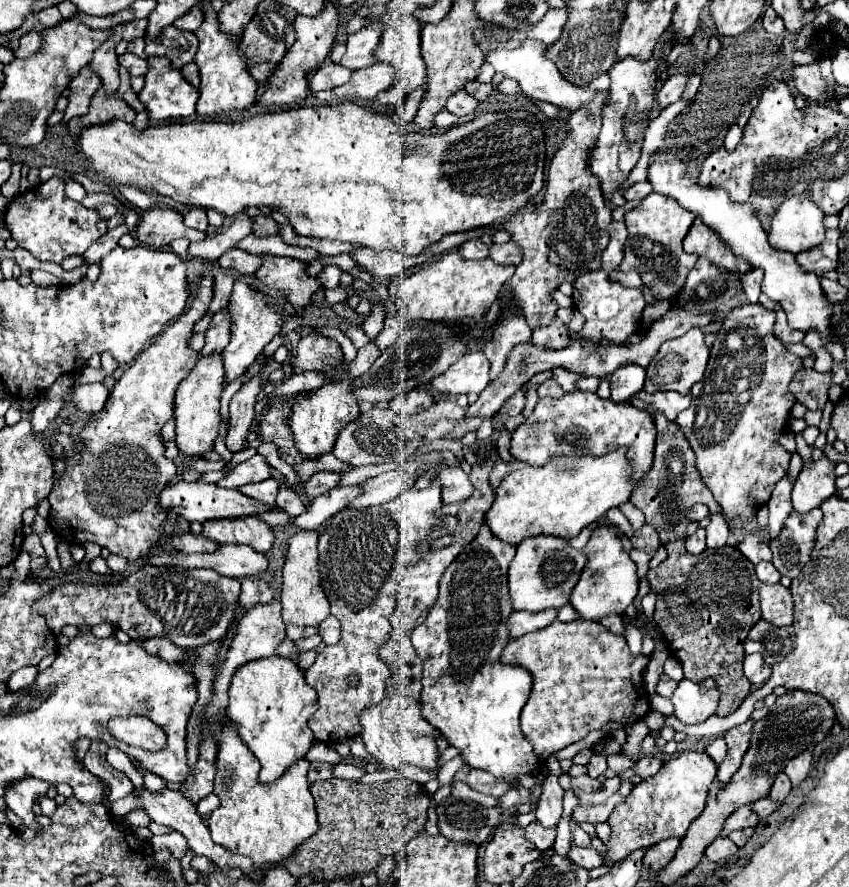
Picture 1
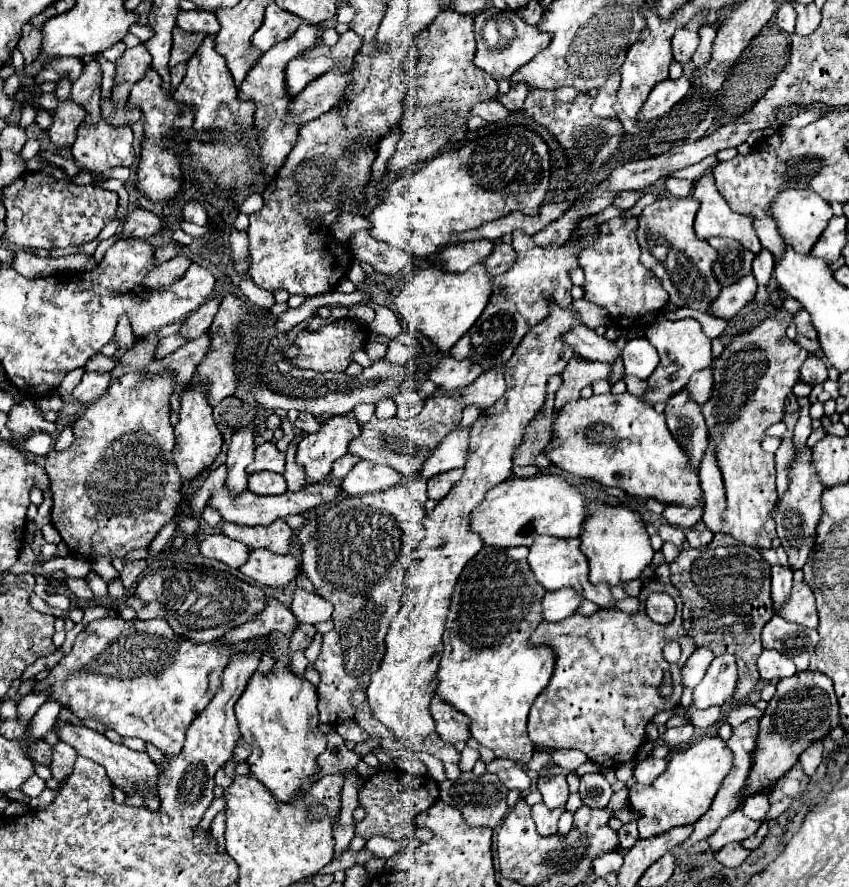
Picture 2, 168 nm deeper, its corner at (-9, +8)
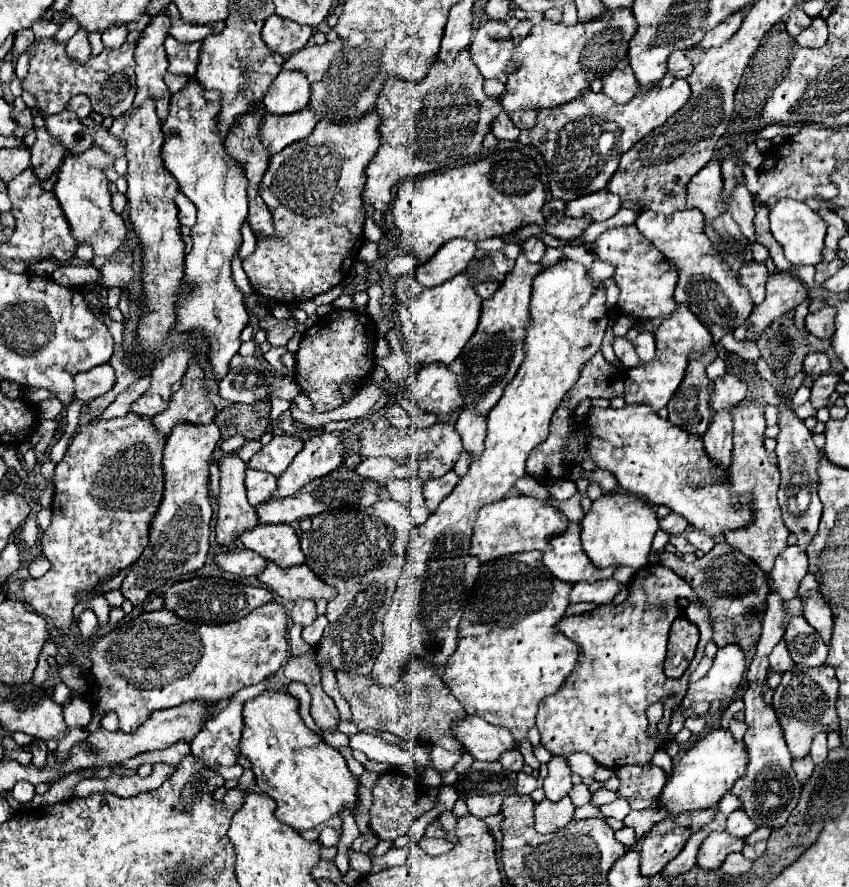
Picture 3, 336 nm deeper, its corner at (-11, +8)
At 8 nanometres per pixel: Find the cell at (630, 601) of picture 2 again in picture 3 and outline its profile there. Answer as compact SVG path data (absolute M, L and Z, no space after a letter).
M604 579L604 581L596 581L596 583L580 581L580 583L572 585L570 603L596 603L596 605L606 605L606 603L612 603L614 595L620 589L622 589L622 585L616 583L614 579Z

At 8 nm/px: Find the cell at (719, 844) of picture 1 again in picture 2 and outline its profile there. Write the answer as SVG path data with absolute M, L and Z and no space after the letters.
M730 843L730 845L722 847L722 851L716 853L716 861L726 867L738 867L748 855L750 855L750 851L746 851L740 843Z

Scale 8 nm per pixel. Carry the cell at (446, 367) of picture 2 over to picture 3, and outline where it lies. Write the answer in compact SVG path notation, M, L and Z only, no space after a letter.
M444 363L424 365L410 387L412 399L422 411L446 415L462 405L458 377Z

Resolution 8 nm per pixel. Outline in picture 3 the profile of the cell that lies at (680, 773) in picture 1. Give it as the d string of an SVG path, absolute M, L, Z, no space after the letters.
M714 729L704 739L700 739L684 757L680 757L678 763L674 763L672 775L668 777L660 793L660 803L666 807L670 815L716 807L718 799L732 789L734 781L740 779L744 771L746 771L744 743L734 743L730 731L726 729Z

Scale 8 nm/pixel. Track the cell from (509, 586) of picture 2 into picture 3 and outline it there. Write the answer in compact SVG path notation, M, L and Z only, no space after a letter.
M526 551L526 553L514 553L514 555L506 555L506 557L500 557L500 559L494 559L494 561L488 561L488 563L482 563L480 565L480 575L474 583L474 589L472 589L472 595L470 595L470 603L466 605L464 609L464 615L460 619L460 625L458 625L458 649L454 651L454 655L448 659L446 663L446 671L444 671L444 677L442 681L446 683L446 687L452 691L452 695L462 703L464 711L466 713L474 713L494 725L500 725L500 727L506 727L512 735L514 735L514 741L516 745L520 745L526 737L528 737L528 729L534 727L534 715L536 715L536 709L538 709L538 703L556 693L560 689L560 685L566 681L566 677L570 675L570 671L574 669L576 665L576 657L578 657L578 645L570 639L566 639L560 631L556 631L556 623L564 617L564 611L568 607L568 593L570 593L570 583L558 583L558 579L554 579L546 567L542 567L542 553L540 551Z

